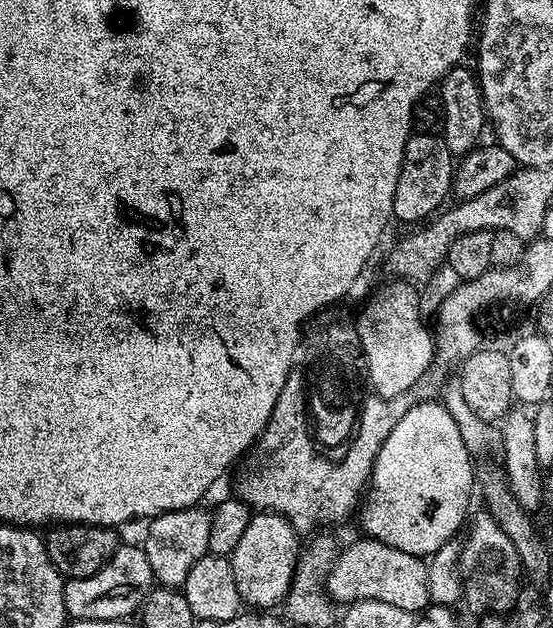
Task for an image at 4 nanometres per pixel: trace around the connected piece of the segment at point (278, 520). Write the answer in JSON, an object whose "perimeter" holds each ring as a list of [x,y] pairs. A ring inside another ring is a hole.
{"perimeter":[[[271,512],[253,513],[246,533],[238,539],[238,548],[231,554],[234,580],[238,580],[238,592],[252,608],[276,608],[283,603],[292,586],[296,562],[302,549],[298,532],[281,514]],[[276,606],[276,607],[272,607]]]}

